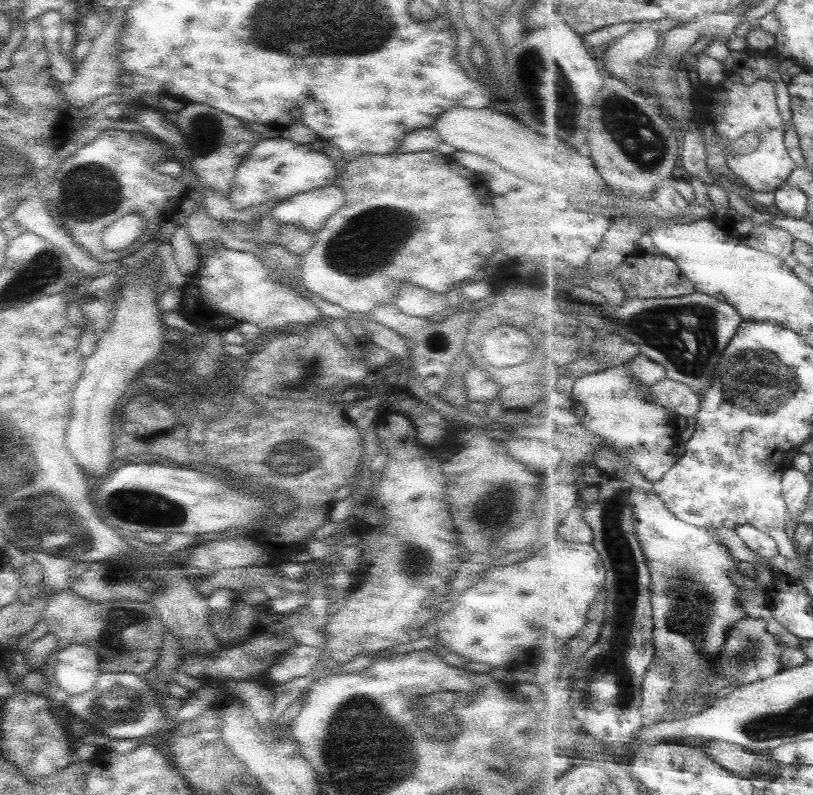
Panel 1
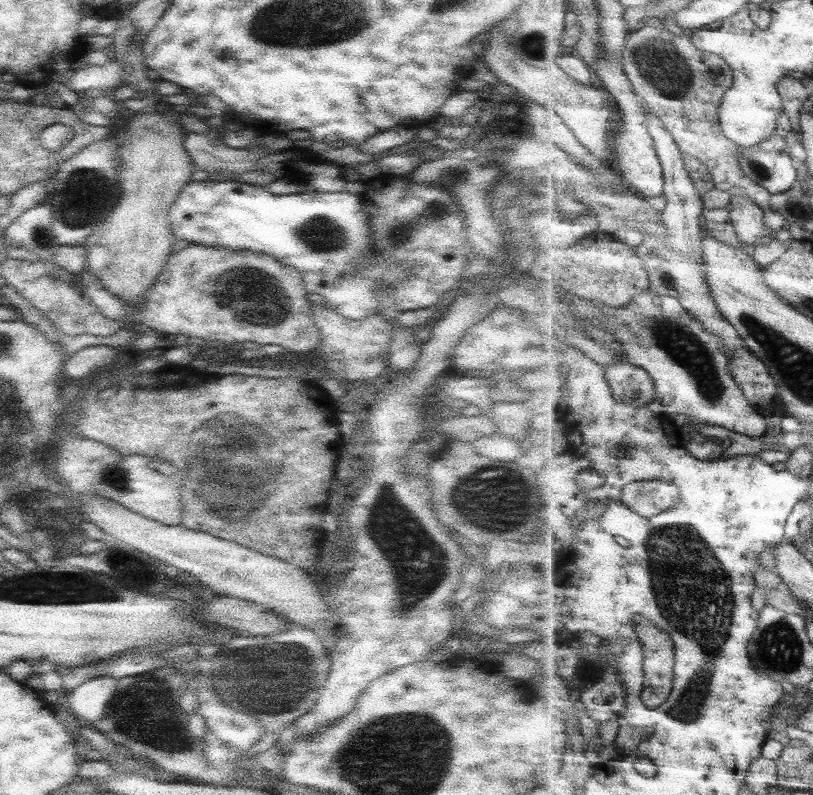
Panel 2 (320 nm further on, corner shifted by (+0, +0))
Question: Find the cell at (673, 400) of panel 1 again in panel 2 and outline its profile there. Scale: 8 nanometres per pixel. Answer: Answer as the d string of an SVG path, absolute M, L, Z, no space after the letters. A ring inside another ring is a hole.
M629 362L605 366L606 379L615 399L635 407L655 402L655 382L642 367Z

